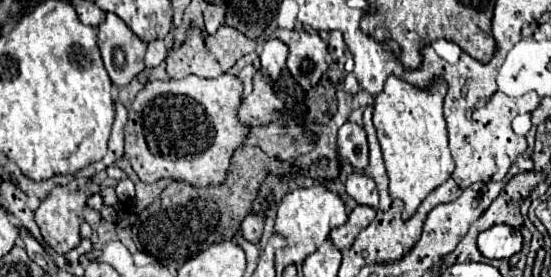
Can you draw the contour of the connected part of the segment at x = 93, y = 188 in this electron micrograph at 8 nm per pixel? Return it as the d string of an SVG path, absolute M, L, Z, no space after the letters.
M75 178L67 186L59 186L59 188L51 190L49 196L35 210L35 222L41 228L41 234L45 236L47 244L53 246L53 250L57 254L67 254L81 242L79 226L83 220L83 206L85 206L87 198L95 192L99 192L99 186L95 182L91 182L89 178Z

